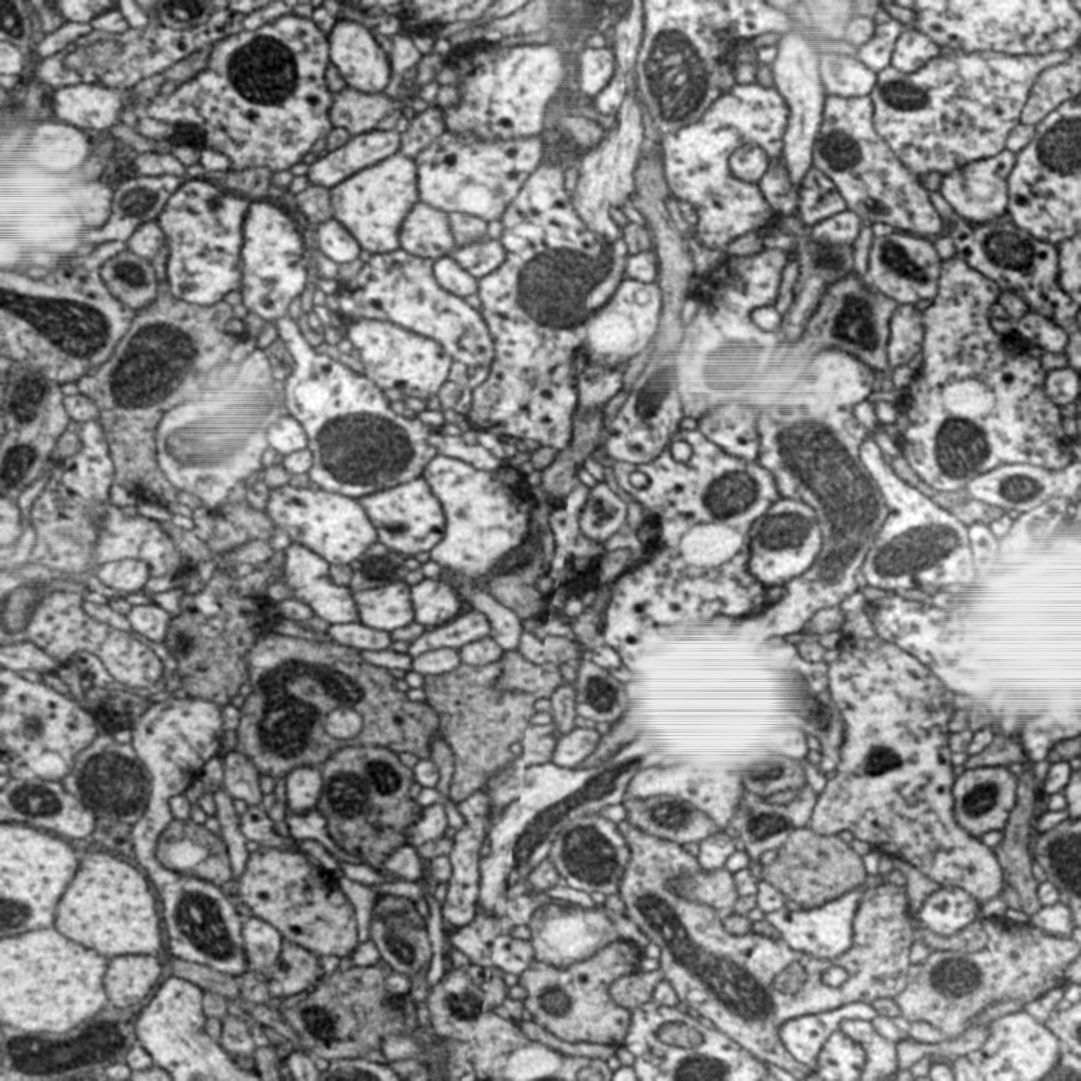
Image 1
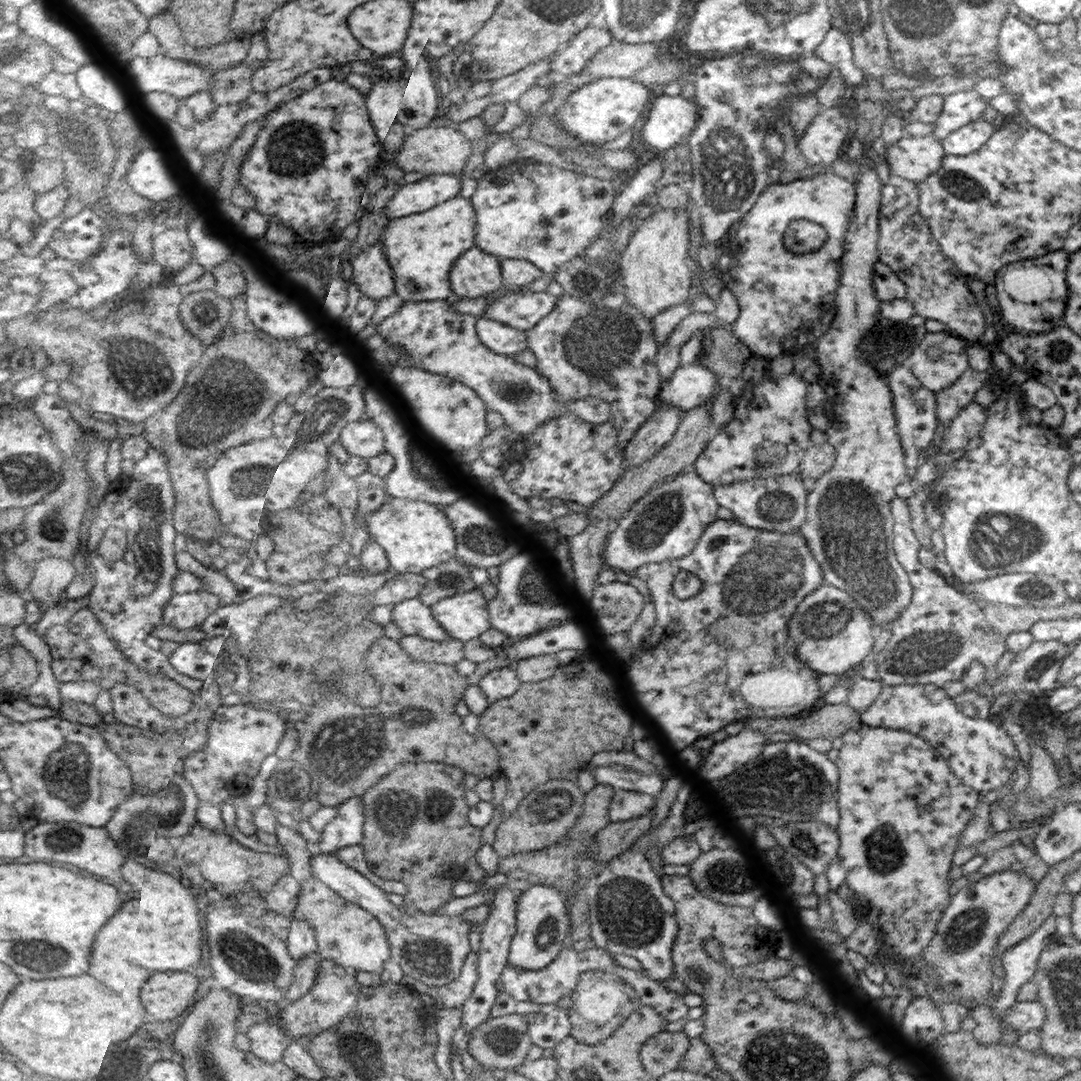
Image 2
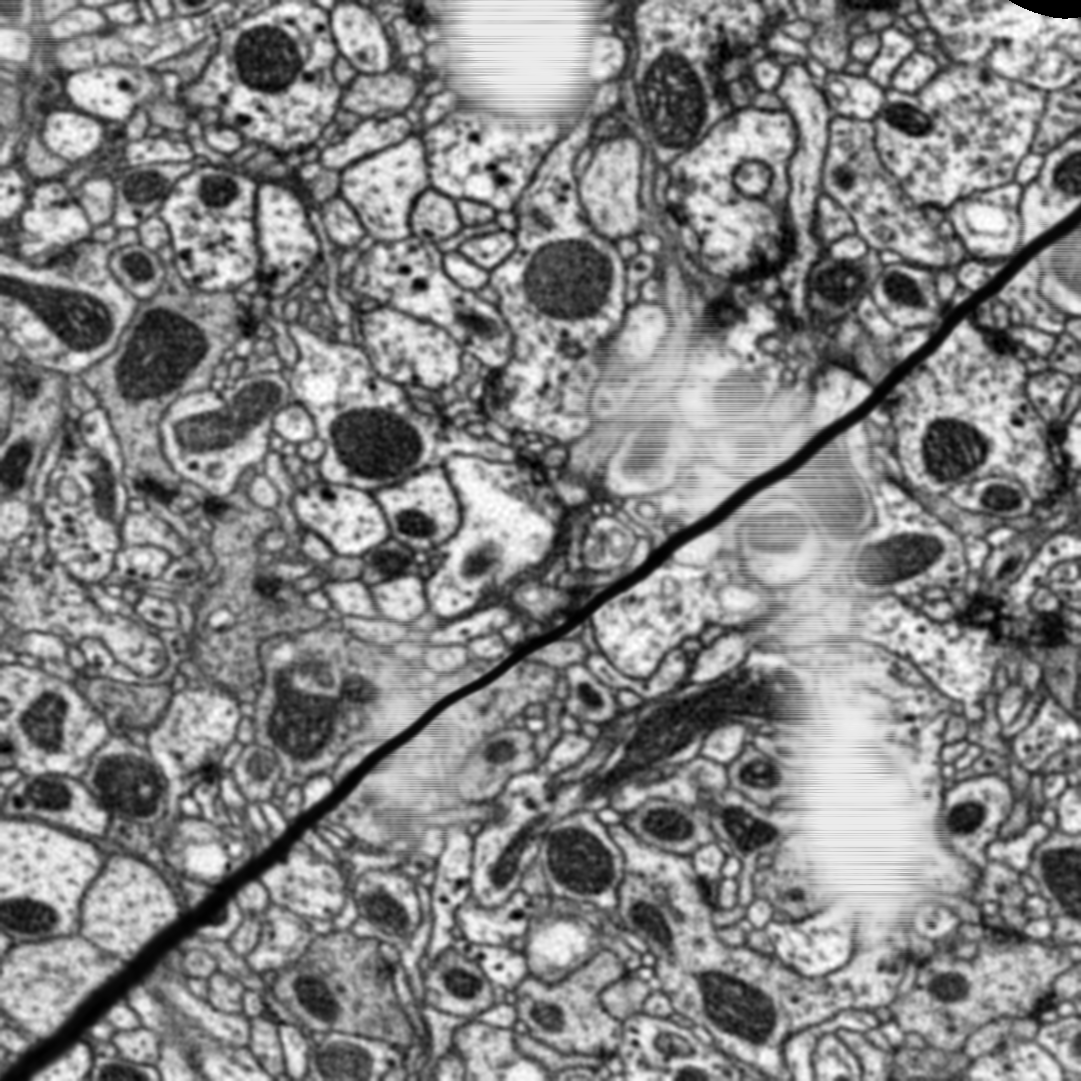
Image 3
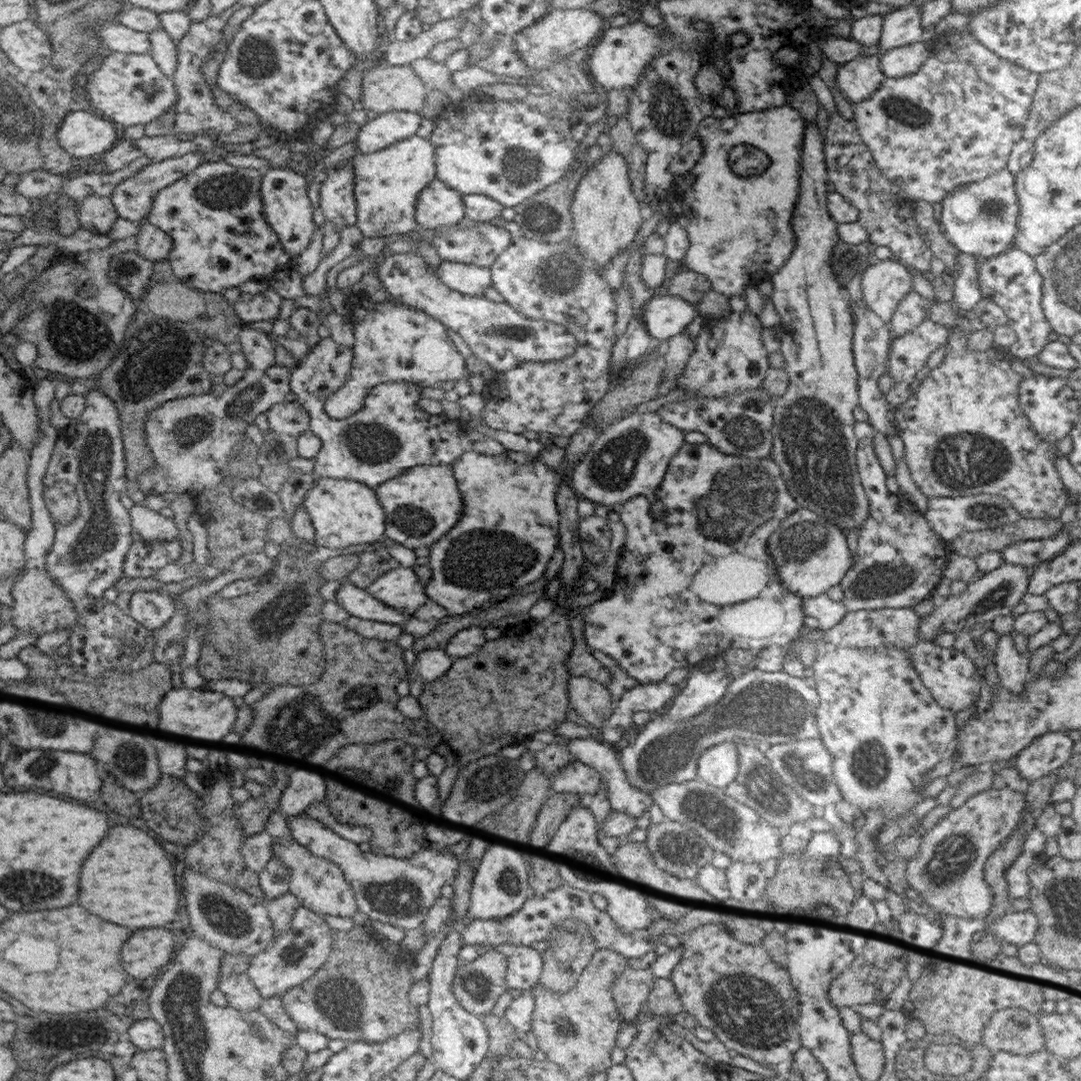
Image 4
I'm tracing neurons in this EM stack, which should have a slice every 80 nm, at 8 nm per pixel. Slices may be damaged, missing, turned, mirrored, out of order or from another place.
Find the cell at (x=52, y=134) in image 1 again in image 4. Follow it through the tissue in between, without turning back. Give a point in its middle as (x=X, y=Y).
(x=81, y=135)

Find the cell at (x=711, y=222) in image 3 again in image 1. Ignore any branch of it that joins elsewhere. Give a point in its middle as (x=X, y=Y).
(x=697, y=157)

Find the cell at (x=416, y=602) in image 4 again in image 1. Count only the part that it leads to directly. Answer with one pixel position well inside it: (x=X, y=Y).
(x=389, y=608)

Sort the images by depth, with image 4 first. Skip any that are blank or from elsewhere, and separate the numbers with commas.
4, 2, 3, 1

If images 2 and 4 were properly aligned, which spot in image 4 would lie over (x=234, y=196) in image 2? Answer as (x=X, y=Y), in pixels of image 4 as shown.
(x=207, y=103)

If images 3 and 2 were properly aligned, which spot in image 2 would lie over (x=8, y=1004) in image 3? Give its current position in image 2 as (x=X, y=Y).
(x=5, y=1039)

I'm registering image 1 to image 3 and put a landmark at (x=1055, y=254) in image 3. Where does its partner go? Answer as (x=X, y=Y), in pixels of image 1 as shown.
(x=1070, y=253)

